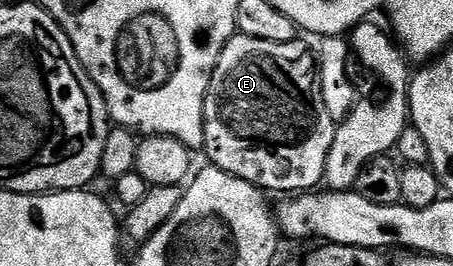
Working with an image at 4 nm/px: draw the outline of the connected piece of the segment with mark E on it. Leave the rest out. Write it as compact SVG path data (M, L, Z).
M237 33L222 49L204 102L203 150L208 151L207 162L211 166L242 177L242 181L250 181L265 193L308 193L324 183L326 161L337 126L322 101L313 48L308 48L303 38L275 43Z

